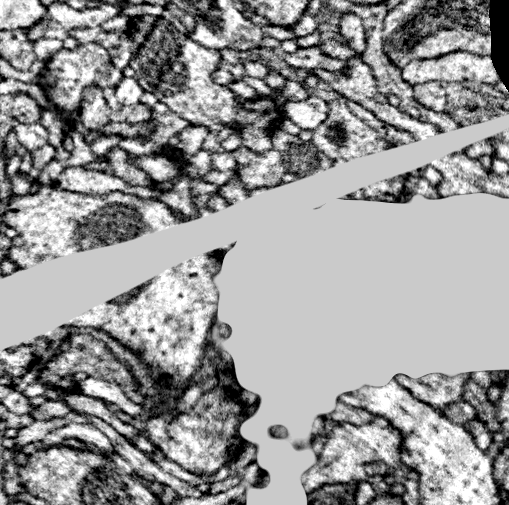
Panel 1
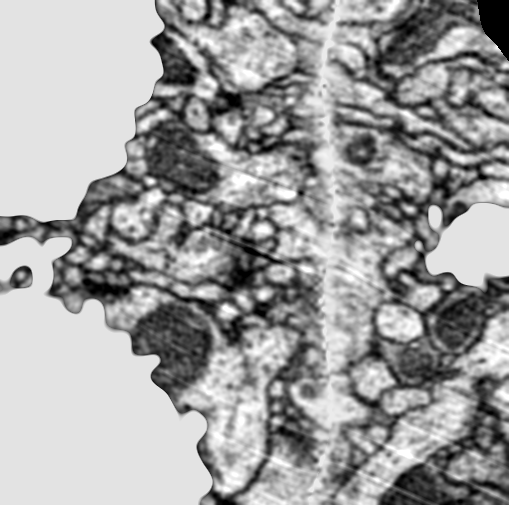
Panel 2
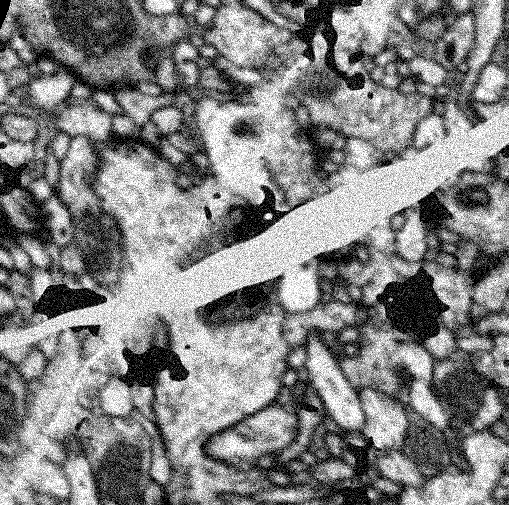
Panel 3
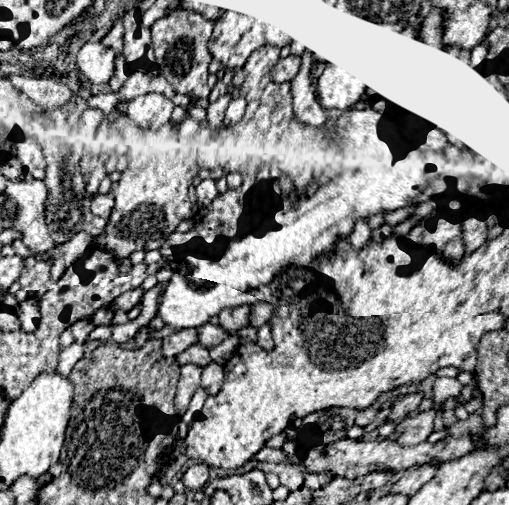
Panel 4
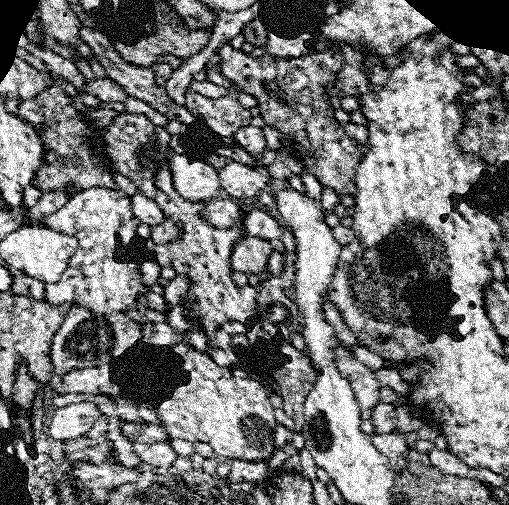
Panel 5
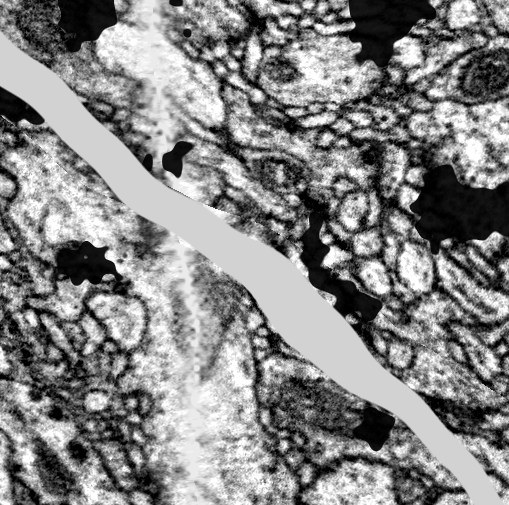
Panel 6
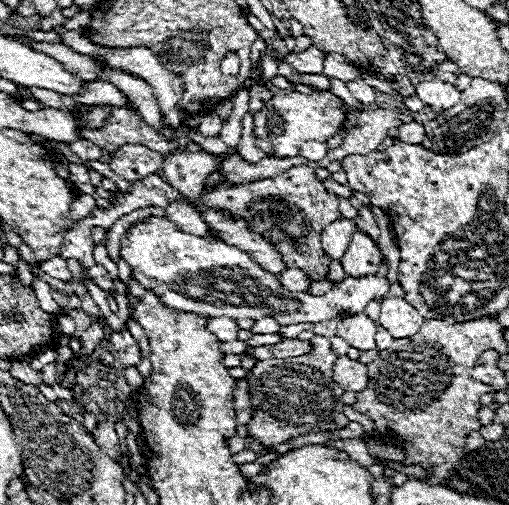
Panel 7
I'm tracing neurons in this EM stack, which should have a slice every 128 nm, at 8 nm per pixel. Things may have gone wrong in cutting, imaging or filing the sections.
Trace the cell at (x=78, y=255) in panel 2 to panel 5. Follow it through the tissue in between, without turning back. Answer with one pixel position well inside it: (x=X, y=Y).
(x=366, y=389)

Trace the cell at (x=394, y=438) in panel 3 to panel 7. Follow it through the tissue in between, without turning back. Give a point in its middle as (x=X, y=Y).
(x=360, y=333)

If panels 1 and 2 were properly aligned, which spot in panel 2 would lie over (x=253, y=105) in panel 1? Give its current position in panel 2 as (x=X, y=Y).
(x=272, y=166)

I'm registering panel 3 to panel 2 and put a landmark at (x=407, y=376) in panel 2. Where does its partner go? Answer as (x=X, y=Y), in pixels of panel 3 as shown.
(x=413, y=456)

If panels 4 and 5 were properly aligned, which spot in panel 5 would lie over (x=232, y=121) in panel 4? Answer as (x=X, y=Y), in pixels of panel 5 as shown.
(x=187, y=288)

